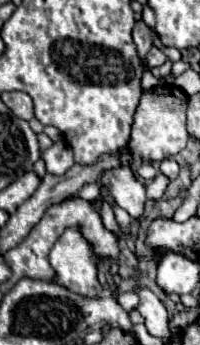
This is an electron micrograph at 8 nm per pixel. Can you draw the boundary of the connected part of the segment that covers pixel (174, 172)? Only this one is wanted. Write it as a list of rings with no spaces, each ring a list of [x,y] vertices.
[[[167,158],[160,163],[160,171],[167,177],[175,179],[179,175],[180,166],[175,160]]]

